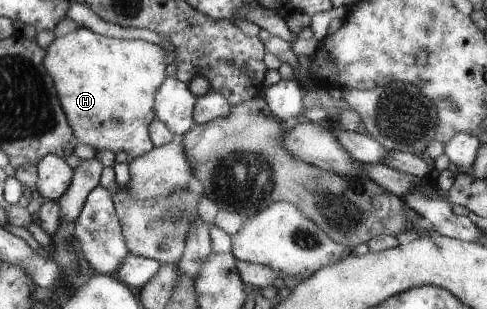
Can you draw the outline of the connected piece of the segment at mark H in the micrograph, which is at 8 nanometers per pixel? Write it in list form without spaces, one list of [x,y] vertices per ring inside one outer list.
[[[80,27],[66,36],[54,38],[46,47],[45,68],[53,76],[56,96],[66,116],[69,116],[69,125],[78,142],[92,146],[97,153],[102,150],[125,152],[130,159],[153,151],[148,126],[157,119],[154,98],[166,80],[166,52],[162,47],[142,40],[106,37],[92,29]]]

